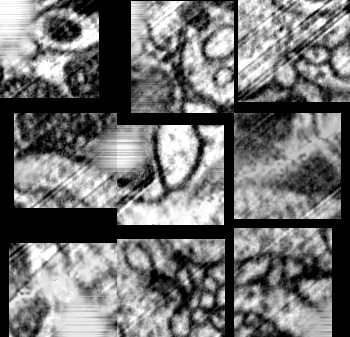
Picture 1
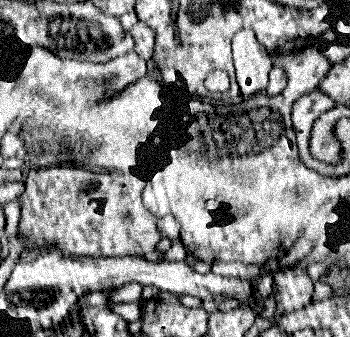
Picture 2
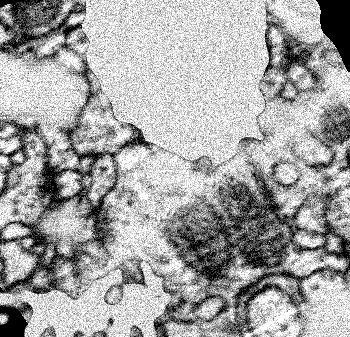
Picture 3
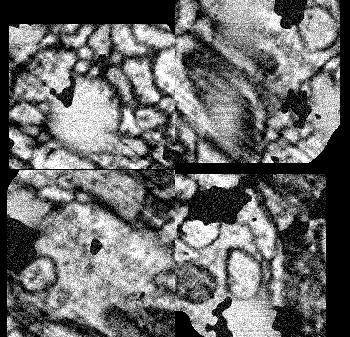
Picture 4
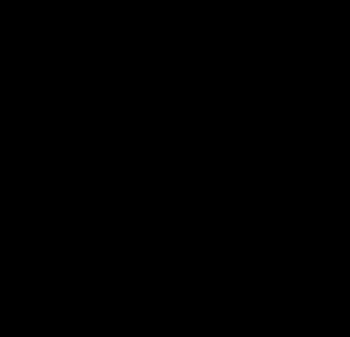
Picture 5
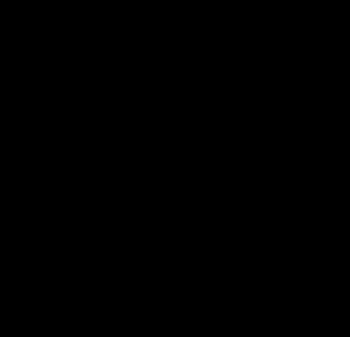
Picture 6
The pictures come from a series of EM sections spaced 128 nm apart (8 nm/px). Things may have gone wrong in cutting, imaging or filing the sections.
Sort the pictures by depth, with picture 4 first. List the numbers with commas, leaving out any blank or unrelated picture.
4, 2, 3, 1

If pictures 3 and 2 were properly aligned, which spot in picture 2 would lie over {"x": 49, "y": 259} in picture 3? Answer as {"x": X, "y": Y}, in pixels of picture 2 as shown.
{"x": 220, "y": 315}

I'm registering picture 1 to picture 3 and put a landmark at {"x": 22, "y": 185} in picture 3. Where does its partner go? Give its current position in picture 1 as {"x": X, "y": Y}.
{"x": 132, "y": 316}

